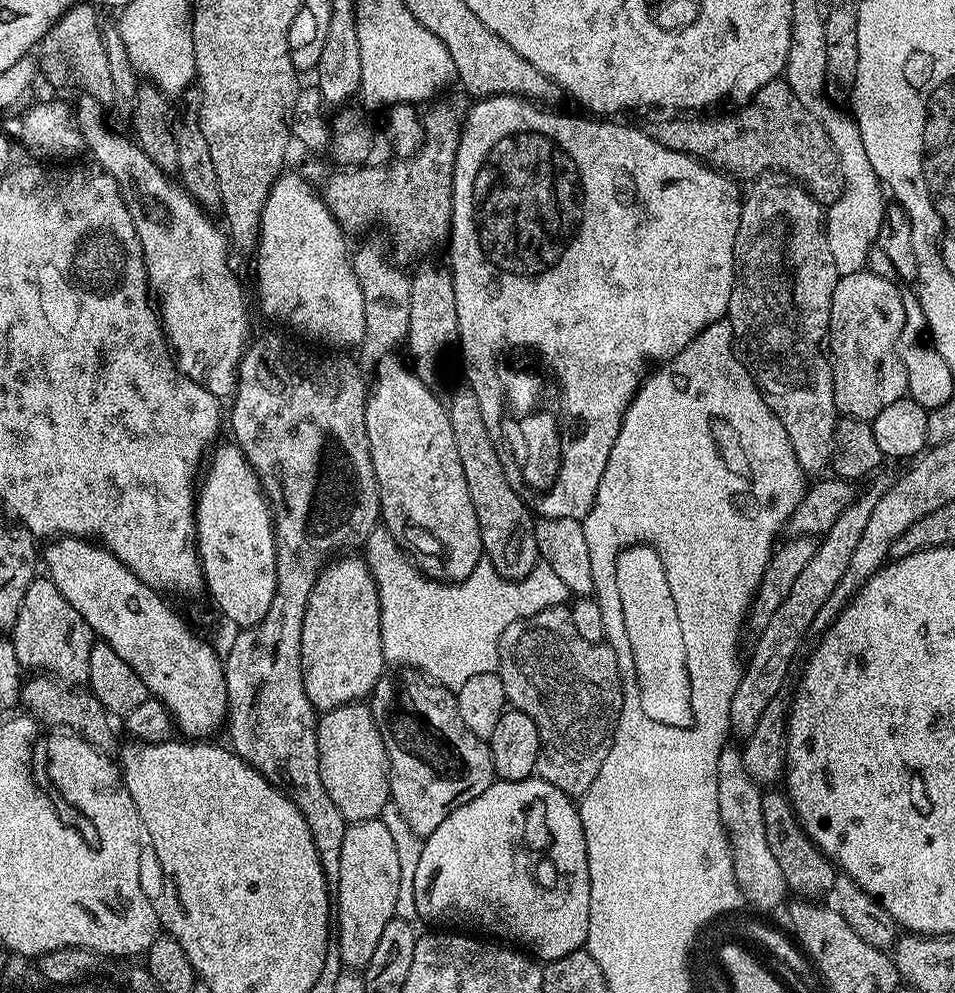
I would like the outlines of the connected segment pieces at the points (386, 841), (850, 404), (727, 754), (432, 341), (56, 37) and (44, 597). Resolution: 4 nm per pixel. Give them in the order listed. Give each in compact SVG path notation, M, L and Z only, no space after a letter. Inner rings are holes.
M380 818L358 820L349 823L344 830L342 858L338 865L340 877L334 880L334 938L338 942L341 965L348 970L367 968L370 958L374 958L378 938L382 938L382 930L386 930L386 922L390 922L396 916L396 905L402 900L400 848L396 845L395 834L382 821Z
M861 270L854 274L846 274L840 276L834 286L834 294L830 298L830 322L828 323L828 338L826 341L827 351L830 353L830 363L832 365L832 377L834 378L834 402L836 403L836 411L841 417L851 418L854 420L871 421L878 414L882 414L882 410L886 410L886 406L891 406L893 402L905 399L907 388L907 372L906 366L903 365L903 360L900 357L899 335L902 334L903 326L903 306L902 298L900 297L901 289L895 288L895 283L886 277L880 277L878 273L871 270Z
M726 746L720 751L718 758L718 810L728 829L728 844L732 848L732 865L736 875L736 885L740 887L743 899L748 900L756 908L776 908L785 903L784 896L788 892L788 883L782 878L782 869L779 868L774 854L770 854L770 846L766 842L766 826L762 818L762 788L750 778L744 765L744 754L739 747Z
M420 264L410 276L410 326L406 337L406 349L416 359L414 371L424 380L435 381L436 360L444 356L448 347L455 345L458 340L458 306L454 306L454 282L451 271L447 267L439 268L436 264Z
M78 2L60 16L55 26L40 40L36 56L37 66L39 75L42 78L44 76L52 87L64 88L68 83L76 84L83 95L93 97L100 104L108 106L115 101L116 95L105 43L102 42L103 29L98 20L99 11L94 6L93 8L84 2Z
M37 578L30 582L26 594L22 594L22 606L18 606L18 618L11 626L10 639L21 669L47 674L69 686L80 686L87 681L90 650L94 643L92 627L84 621L82 614L78 614L78 610L74 610L74 606L70 606L70 602L66 602L66 598L62 598L52 580Z

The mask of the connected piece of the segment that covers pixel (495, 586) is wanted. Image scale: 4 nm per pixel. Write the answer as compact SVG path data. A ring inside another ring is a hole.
M377 526L366 538L366 542L362 546L362 559L368 565L368 569L372 572L372 577L376 583L377 596L380 599L380 629L382 630L382 654L385 661L389 665L392 664L409 664L412 668L417 668L417 673L423 674L429 681L440 684L444 688L459 690L466 682L470 682L470 678L474 678L474 674L486 674L487 672L497 671L500 667L500 659L498 658L498 646L502 634L506 630L506 626L510 626L516 620L522 618L530 618L534 614L538 614L547 608L558 608L567 605L570 600L570 593L562 578L558 578L558 574L554 574L554 570L550 570L550 566L543 562L538 562L534 566L534 570L530 570L530 574L526 574L526 578L521 580L504 580L502 574L498 574L498 570L494 570L494 566L486 558L481 559L478 566L474 566L474 570L468 577L459 582L441 582L439 580L431 580L429 576L424 575L411 559L405 553L401 552L396 544L395 538L389 533L387 528Z

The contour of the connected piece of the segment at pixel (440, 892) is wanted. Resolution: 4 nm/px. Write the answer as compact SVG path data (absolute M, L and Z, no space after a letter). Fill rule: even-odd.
M539 778L497 779L482 794L478 794L478 798L454 809L446 818L446 822L442 822L442 826L438 826L438 830L434 830L434 834L427 836L421 844L424 845L420 848L416 869L412 872L412 896L410 896L410 902L416 908L417 917L421 921L423 919L437 920L440 923L437 925L440 926L459 926L464 930L475 930L477 933L487 934L489 937L499 938L504 942L511 942L513 945L527 950L540 962L566 958L566 954L579 952L587 945L590 930L590 870L586 854L586 838L582 830L580 813L573 797L558 790L558 786L550 786L550 782Z

